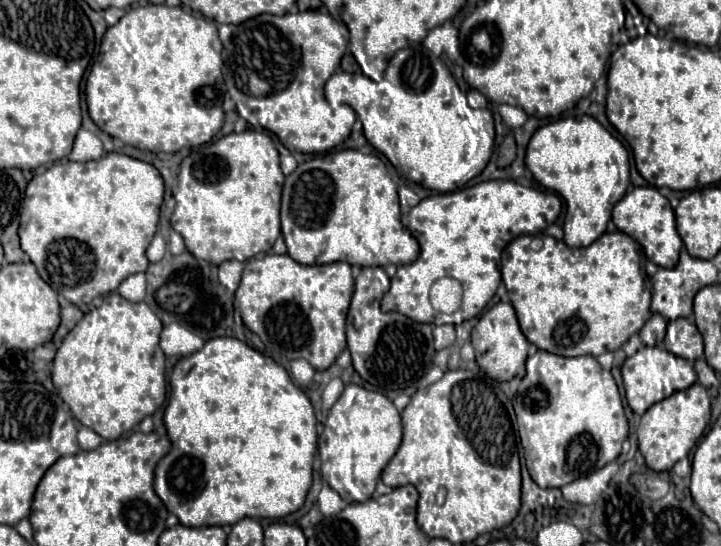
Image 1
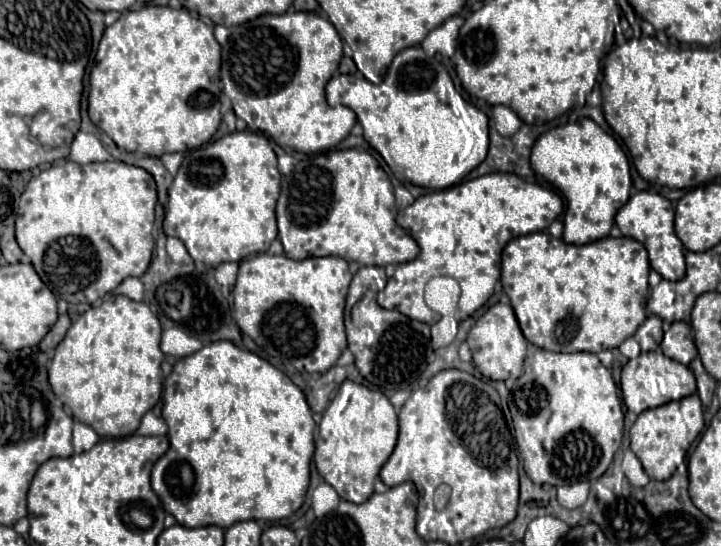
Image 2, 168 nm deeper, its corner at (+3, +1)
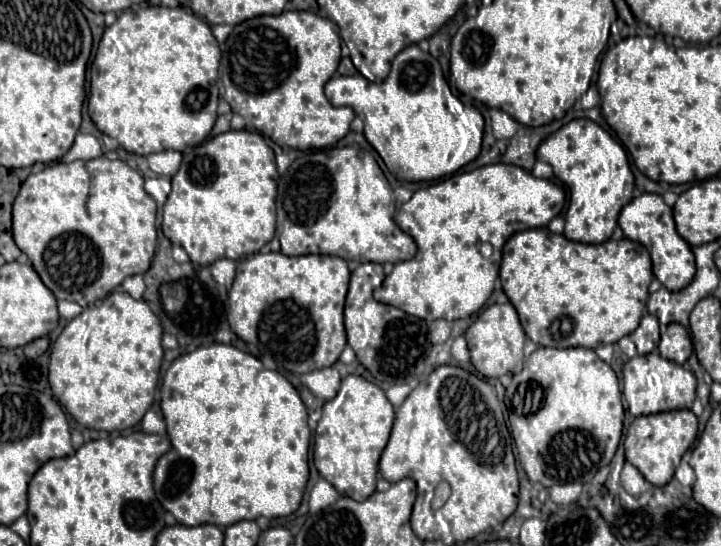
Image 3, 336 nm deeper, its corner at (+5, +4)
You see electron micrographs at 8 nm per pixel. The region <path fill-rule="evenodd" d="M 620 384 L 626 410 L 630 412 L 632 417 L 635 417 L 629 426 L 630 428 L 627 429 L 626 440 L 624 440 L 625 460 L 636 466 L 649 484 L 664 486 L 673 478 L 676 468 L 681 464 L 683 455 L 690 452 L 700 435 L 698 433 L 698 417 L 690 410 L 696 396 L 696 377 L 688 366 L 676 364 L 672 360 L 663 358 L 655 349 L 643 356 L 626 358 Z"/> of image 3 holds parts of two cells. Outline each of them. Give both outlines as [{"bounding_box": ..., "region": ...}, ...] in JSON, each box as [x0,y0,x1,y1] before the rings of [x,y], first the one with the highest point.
[{"bounding_box":[622,349,697,417],"region":[[[657,349],[643,356],[624,360],[622,386],[626,410],[632,417],[656,414],[676,409],[690,409],[695,400],[697,380],[688,366],[683,366],[660,356]]]},{"bounding_box":[624,408,698,486],"region":[[[686,408],[635,417],[624,440],[625,460],[636,466],[652,486],[666,485],[681,464],[683,455],[690,452],[697,441],[698,422],[696,414]]]}]

